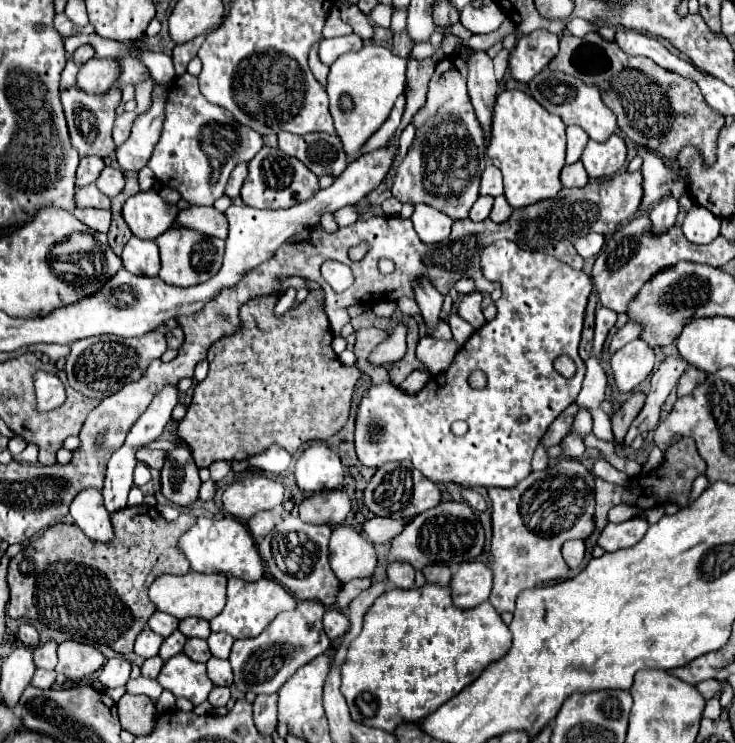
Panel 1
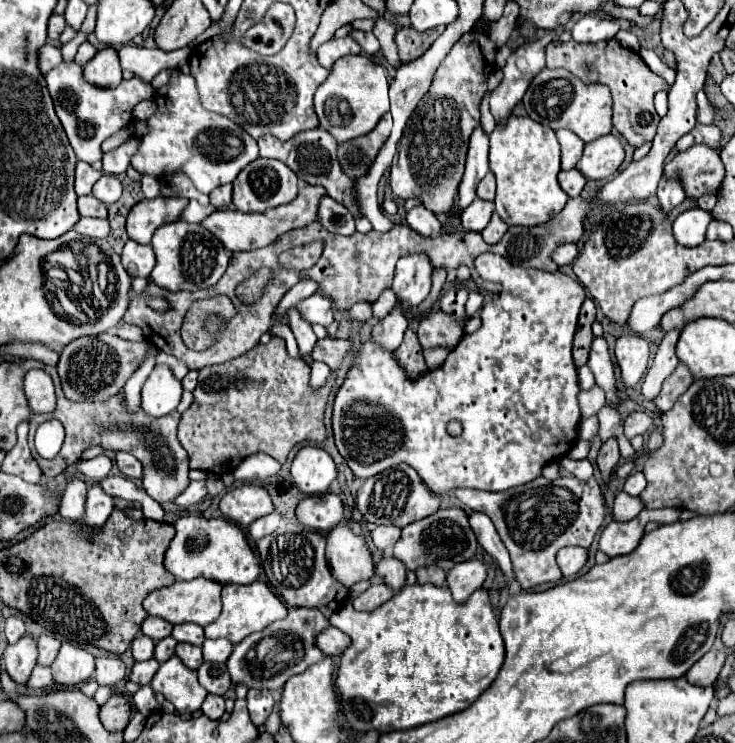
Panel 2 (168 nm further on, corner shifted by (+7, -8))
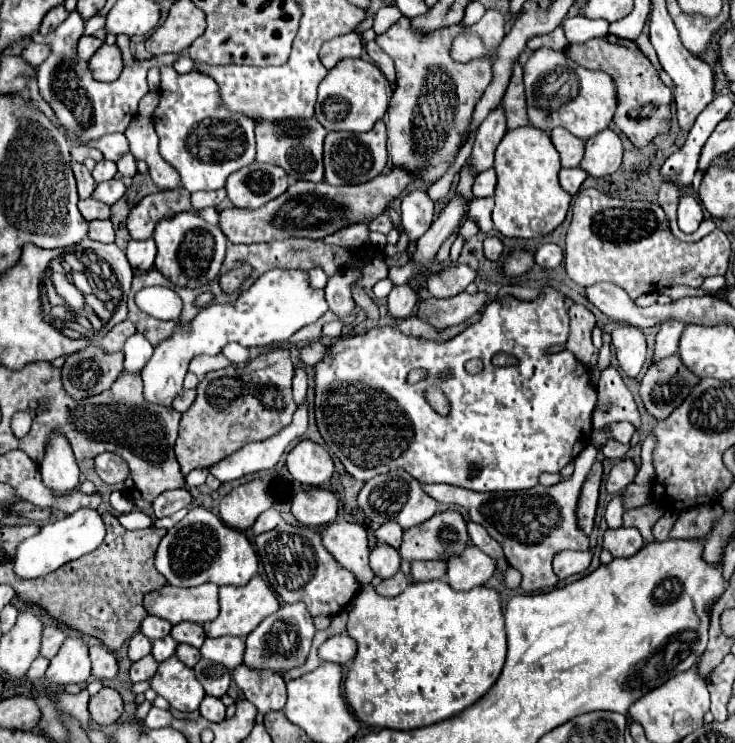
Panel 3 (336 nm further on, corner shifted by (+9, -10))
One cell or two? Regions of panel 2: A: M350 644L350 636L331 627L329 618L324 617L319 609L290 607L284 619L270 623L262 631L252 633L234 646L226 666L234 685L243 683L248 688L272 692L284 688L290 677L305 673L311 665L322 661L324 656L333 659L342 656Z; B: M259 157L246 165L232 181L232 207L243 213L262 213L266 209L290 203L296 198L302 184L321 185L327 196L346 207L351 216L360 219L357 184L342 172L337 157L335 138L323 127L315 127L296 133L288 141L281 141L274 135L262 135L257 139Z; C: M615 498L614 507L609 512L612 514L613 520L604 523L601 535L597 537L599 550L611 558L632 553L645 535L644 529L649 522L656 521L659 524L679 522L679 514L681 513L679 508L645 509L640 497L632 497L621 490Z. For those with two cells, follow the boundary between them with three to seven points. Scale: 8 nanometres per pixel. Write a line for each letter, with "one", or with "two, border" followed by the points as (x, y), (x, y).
A: two, border (329, 626), (315, 638), (317, 648), (324, 655)
B: two, border (259, 156), (281, 160), (300, 183)
C: two, border (644, 509), (629, 520), (623, 522), (613, 520)

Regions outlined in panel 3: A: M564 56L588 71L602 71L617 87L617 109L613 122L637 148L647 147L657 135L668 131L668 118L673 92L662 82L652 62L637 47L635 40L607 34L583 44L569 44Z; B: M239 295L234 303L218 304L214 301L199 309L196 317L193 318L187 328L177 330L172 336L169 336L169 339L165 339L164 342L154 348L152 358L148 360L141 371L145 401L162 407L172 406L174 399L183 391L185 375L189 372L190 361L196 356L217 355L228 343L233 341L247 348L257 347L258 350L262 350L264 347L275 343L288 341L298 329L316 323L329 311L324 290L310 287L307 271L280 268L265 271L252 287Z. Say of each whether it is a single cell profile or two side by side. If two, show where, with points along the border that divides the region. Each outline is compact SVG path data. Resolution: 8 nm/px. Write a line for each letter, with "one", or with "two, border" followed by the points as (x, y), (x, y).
A: one
B: one

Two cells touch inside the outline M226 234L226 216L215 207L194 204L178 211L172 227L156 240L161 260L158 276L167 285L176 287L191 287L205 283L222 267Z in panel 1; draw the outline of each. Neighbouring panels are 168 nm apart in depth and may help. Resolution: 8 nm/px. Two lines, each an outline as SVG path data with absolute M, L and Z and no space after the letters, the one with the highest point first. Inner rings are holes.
M194 204L178 211L172 227L192 229L205 236L221 240L224 240L228 234L228 221L226 221L224 213L217 211L215 207L204 205Z
M170 227L157 237L161 268L158 276L167 285L191 287L205 283L222 267L225 242L216 237L205 236L192 229Z

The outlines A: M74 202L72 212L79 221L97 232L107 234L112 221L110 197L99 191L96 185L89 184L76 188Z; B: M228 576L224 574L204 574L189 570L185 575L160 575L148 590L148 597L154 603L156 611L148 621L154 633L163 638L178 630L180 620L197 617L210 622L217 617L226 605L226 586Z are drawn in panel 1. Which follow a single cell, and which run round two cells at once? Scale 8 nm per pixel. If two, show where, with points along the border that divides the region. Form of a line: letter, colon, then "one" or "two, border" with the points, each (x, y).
A: two, border (75, 208), (97, 207), (109, 210)
B: two, border (156, 610), (172, 614), (179, 620)

